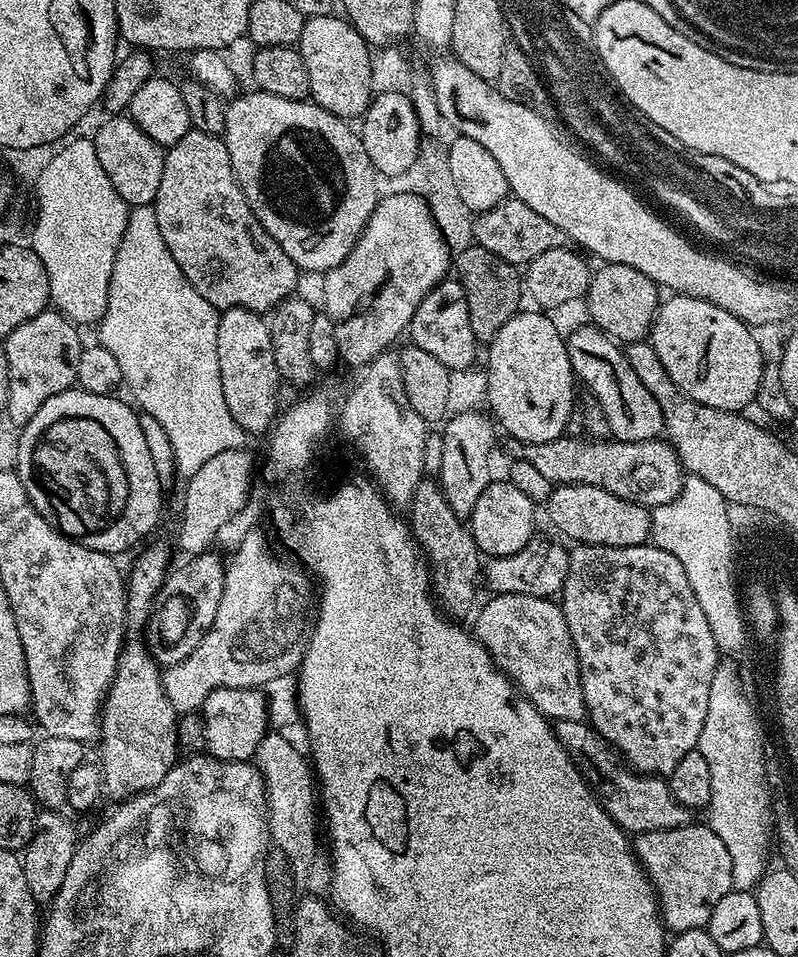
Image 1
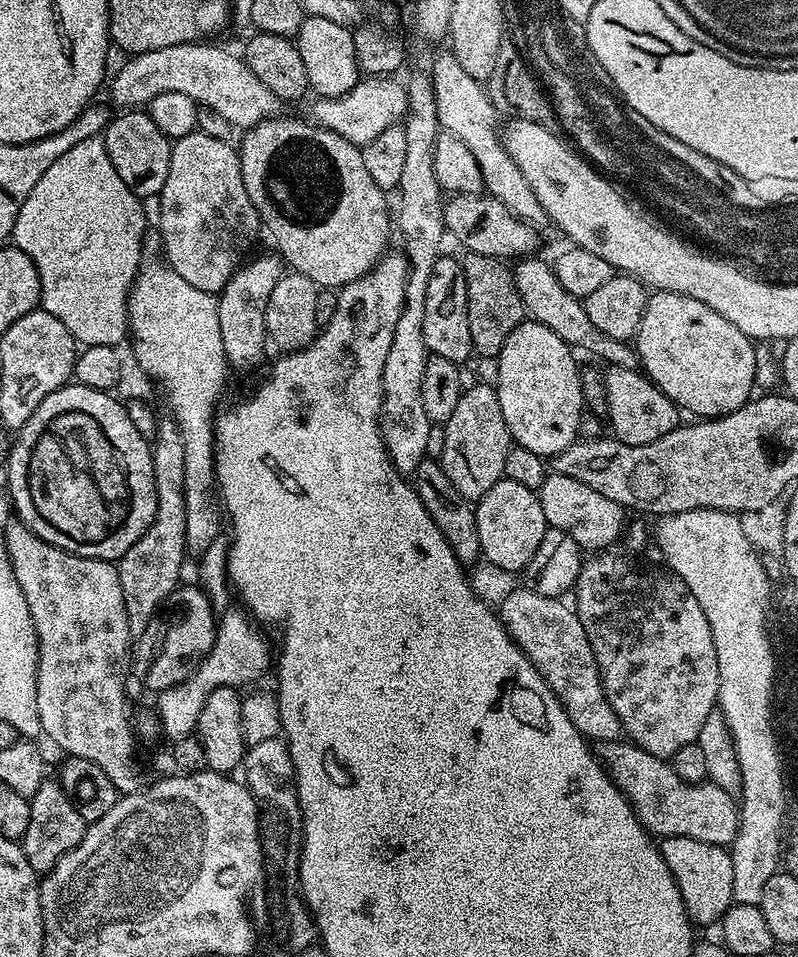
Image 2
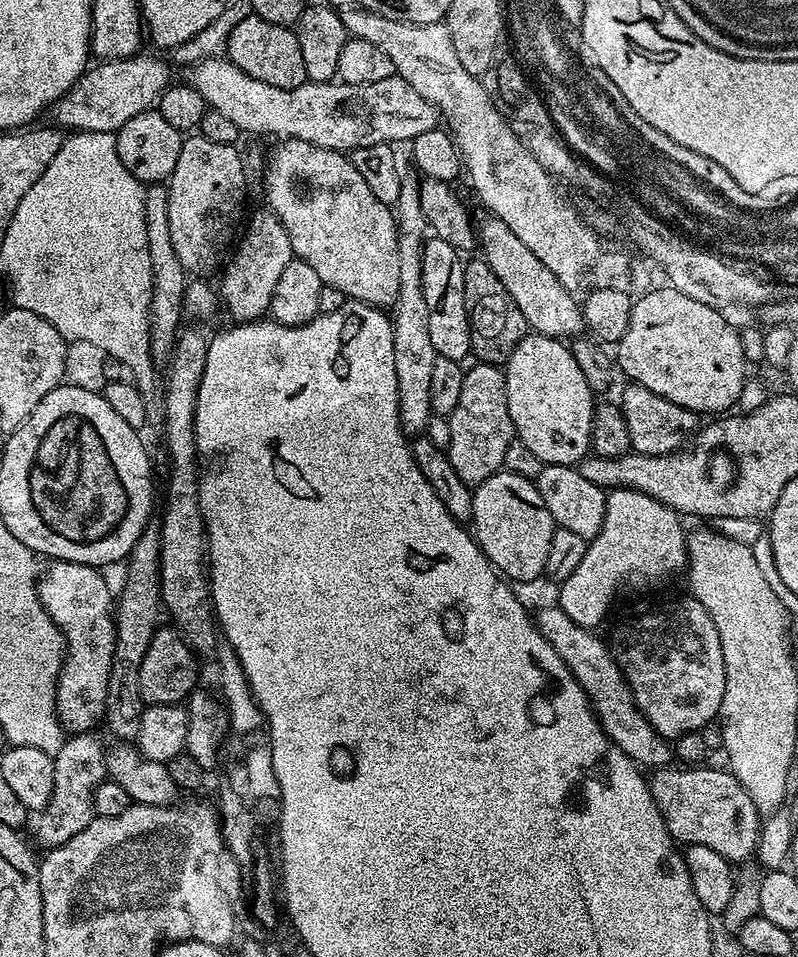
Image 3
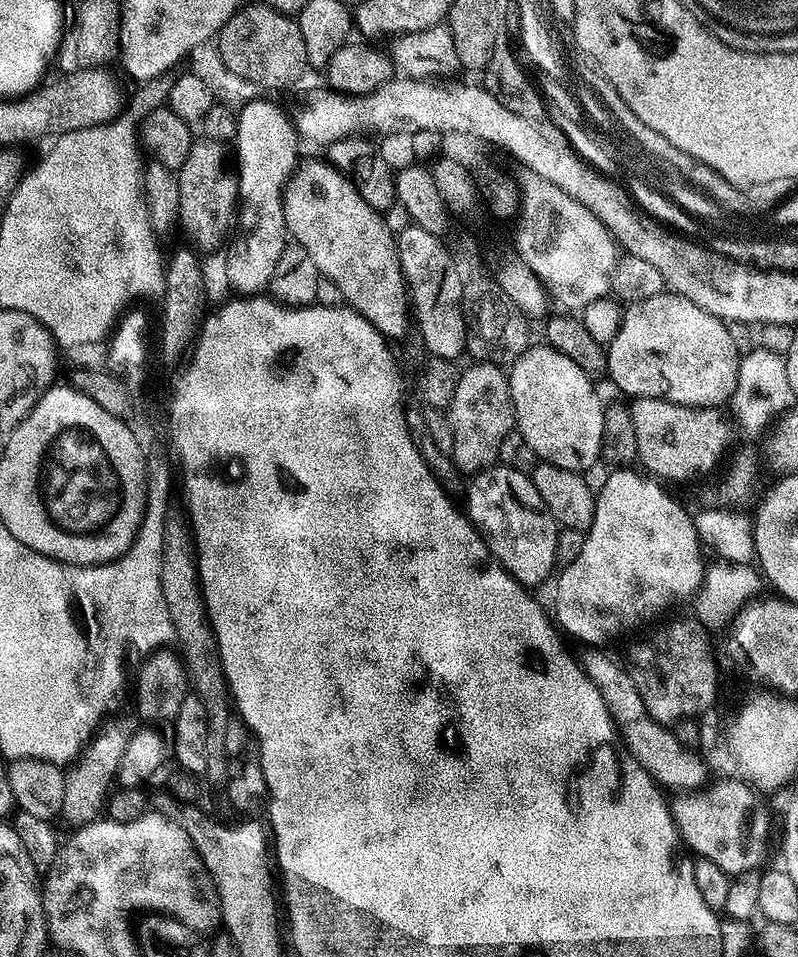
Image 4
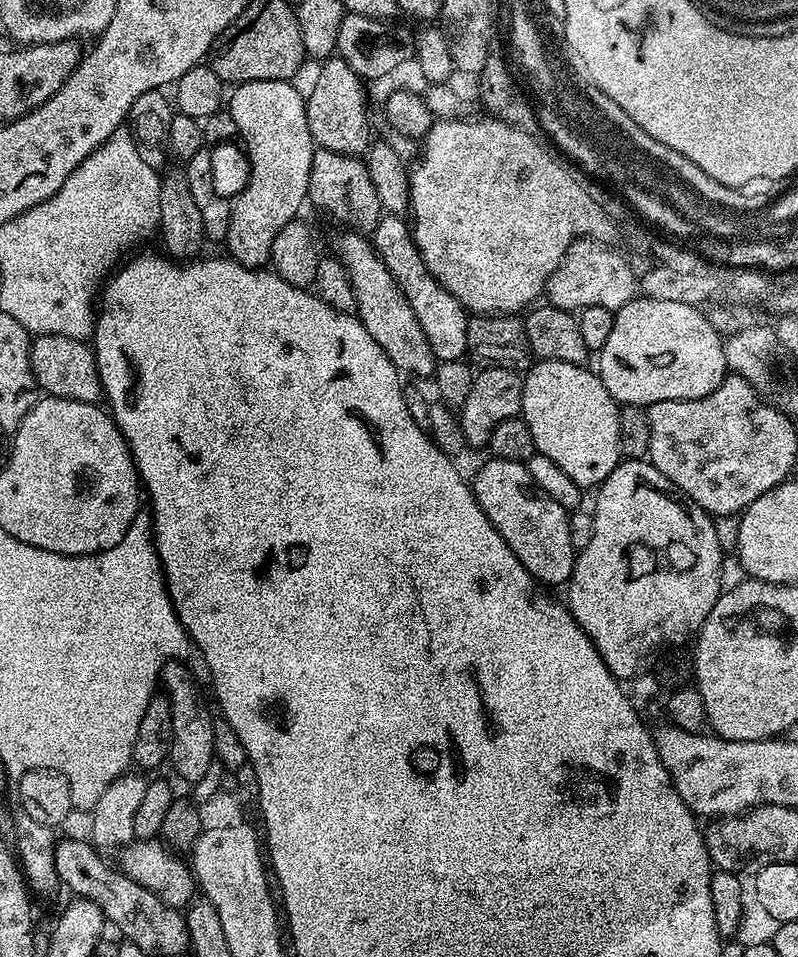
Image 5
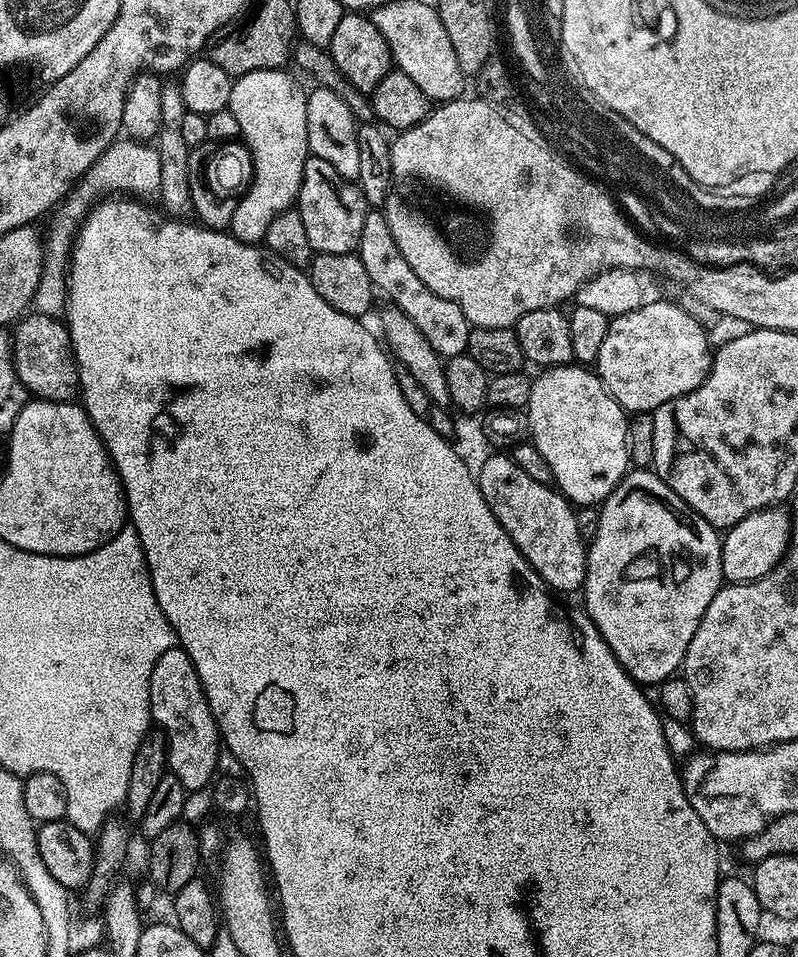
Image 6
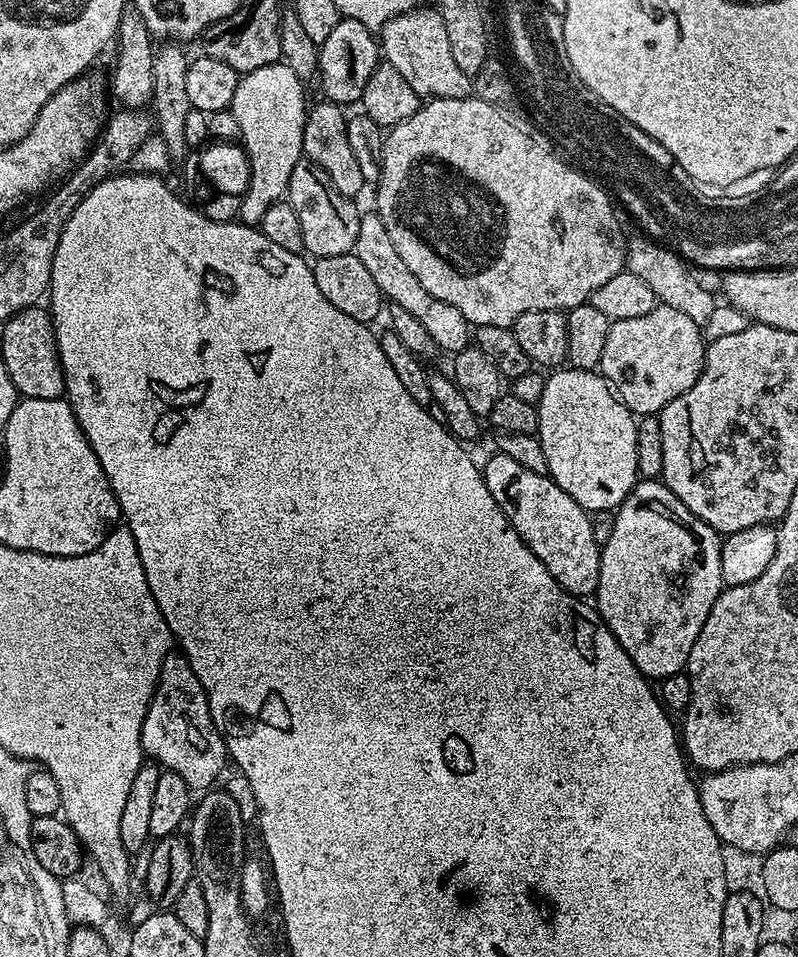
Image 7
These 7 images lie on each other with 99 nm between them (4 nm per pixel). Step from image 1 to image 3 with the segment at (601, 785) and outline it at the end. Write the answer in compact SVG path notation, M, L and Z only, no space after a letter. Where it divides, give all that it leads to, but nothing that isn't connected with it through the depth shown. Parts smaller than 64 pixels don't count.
M665 766L651 773L648 789L662 814L662 822L666 822L673 841L681 840L681 845L706 846L729 862L751 861L757 855L762 814L731 771L708 767Z

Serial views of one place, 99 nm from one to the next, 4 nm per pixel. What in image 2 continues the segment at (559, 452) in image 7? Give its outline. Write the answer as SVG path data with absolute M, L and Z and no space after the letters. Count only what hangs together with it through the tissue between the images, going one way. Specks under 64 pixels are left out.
M528 318L513 330L510 338L506 338L506 346L502 346L499 356L494 360L498 406L502 406L502 418L506 418L513 441L519 447L545 458L556 456L578 439L579 416L586 411L580 385L580 368L572 355L573 349L562 338L558 338L554 330Z

